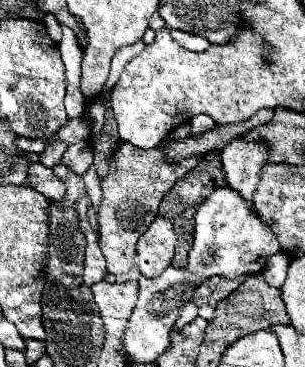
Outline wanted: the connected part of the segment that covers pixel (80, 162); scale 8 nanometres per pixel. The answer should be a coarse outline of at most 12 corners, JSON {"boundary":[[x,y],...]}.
{"boundary":[[89,143],[71,145],[61,165],[83,175],[93,163]]}

